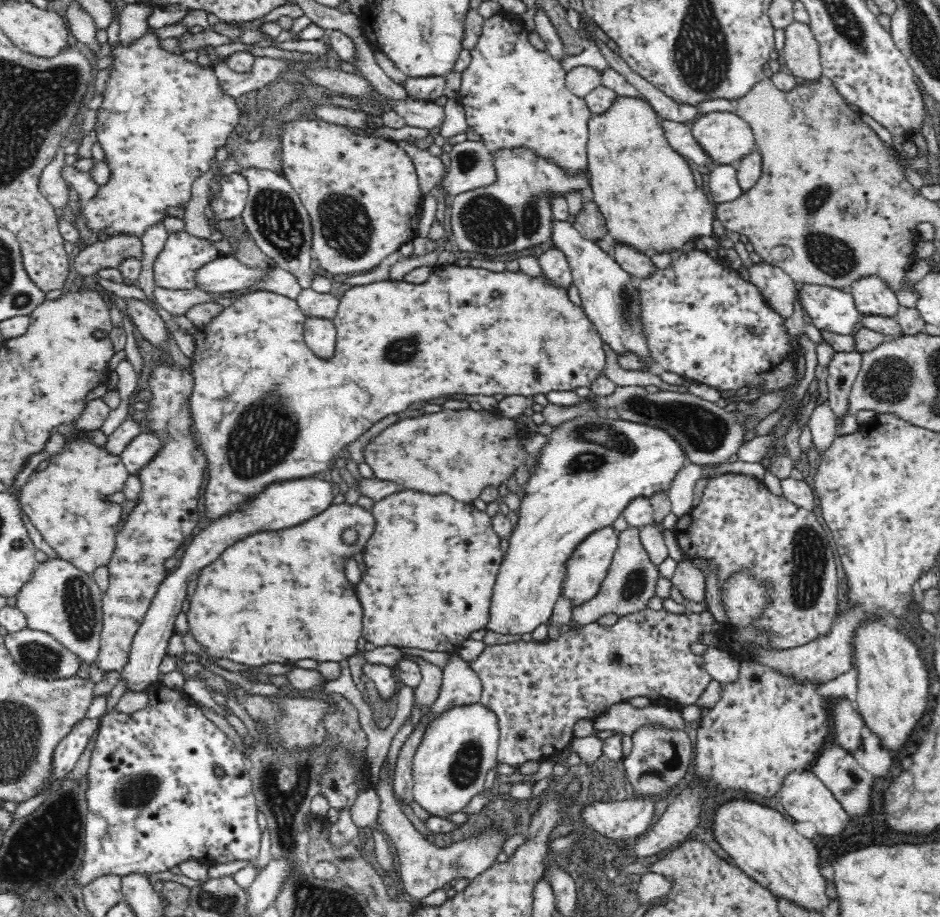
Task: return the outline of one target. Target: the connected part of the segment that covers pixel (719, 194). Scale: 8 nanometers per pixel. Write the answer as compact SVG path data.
M736 165L711 166L709 188L714 202L730 203L738 200L742 195L737 183Z

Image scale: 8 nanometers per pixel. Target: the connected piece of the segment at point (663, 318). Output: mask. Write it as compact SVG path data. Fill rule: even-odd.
M698 250L675 255L670 267L637 284L642 294L650 349L662 370L690 377L720 392L760 384L766 384L768 391L777 391L792 384L796 352L786 347L782 319L762 301L752 284L742 280L737 271L724 268L724 264L711 258L708 252Z

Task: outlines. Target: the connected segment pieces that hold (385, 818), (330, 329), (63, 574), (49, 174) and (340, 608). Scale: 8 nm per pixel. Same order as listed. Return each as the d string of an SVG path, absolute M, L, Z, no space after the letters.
M384 757L378 782L375 784L376 796L380 800L378 804L378 815L374 826L382 833L387 834L392 840L398 860L400 860L400 878L403 882L403 888L412 897L420 901L421 898L428 896L437 888L442 888L446 882L455 878L471 878L482 872L487 866L490 866L496 860L496 854L502 852L502 843L505 842L501 834L494 830L489 830L486 834L481 834L476 838L468 838L458 841L449 847L440 842L430 842L425 840L419 832L419 826L411 822L406 814L398 807L394 799L394 790L392 787L393 764L390 757Z
M308 319L305 322L305 343L322 361L333 361L337 352L337 329L334 321Z
M62 558L50 559L34 572L30 581L23 585L16 598L16 606L24 613L30 630L45 632L60 646L64 647L79 664L92 667L101 648L101 630L103 627L102 592L90 573L80 571Z
M60 152L54 162L44 168L40 180L40 188L44 196L50 201L54 210L62 210L70 202L70 191L68 181L64 178L64 168L67 165L66 154Z
M358 503L353 505L334 506L332 510L326 510L324 514L294 526L294 528L285 528L282 530L258 529L253 533L244 535L235 540L231 545L222 551L218 556L218 560L214 560L212 564L206 566L197 579L197 587L192 594L190 607L186 612L186 620L190 634L194 636L194 640L198 642L198 646L204 650L204 654L208 654L210 658L216 660L230 660L236 664L246 664L246 666L264 666L268 662L286 662L294 666L298 660L317 660L317 662L338 663L340 660L346 660L351 656L359 653L358 642L362 638L363 630L363 606L358 598L356 585L346 578L346 564L350 564L350 560L354 560L354 556L363 554L366 550L366 544L376 534L376 517L371 510L367 510Z

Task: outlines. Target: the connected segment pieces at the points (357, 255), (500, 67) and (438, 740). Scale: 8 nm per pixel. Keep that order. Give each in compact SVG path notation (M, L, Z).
M321 119L298 120L286 128L281 138L280 164L306 209L312 233L311 252L320 260L320 266L332 274L366 273L404 242L416 238L420 218L417 176L410 159L395 147L394 141L358 135L346 126Z
M499 13L484 19L482 36L471 52L471 64L462 72L456 101L463 108L470 128L484 140L494 142L494 146L532 145L538 152L556 157L573 171L587 164L587 123L592 112L584 99L568 92L565 87L566 69L545 51L537 50L528 41L528 34L524 24L507 20Z
M480 703L440 714L440 718L430 724L414 756L416 804L432 818L450 818L462 812L472 798L484 790L487 772L497 764L498 741L498 719Z

